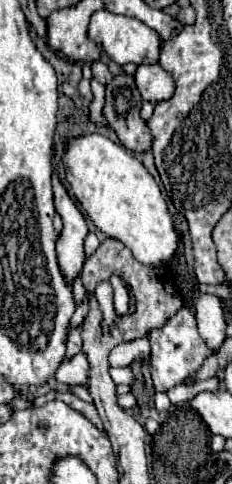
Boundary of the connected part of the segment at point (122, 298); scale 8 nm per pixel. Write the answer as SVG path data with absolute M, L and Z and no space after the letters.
M113 274L111 284L113 284L113 290L115 290L115 310L119 314L127 314L129 312L129 292L127 292L123 280Z

